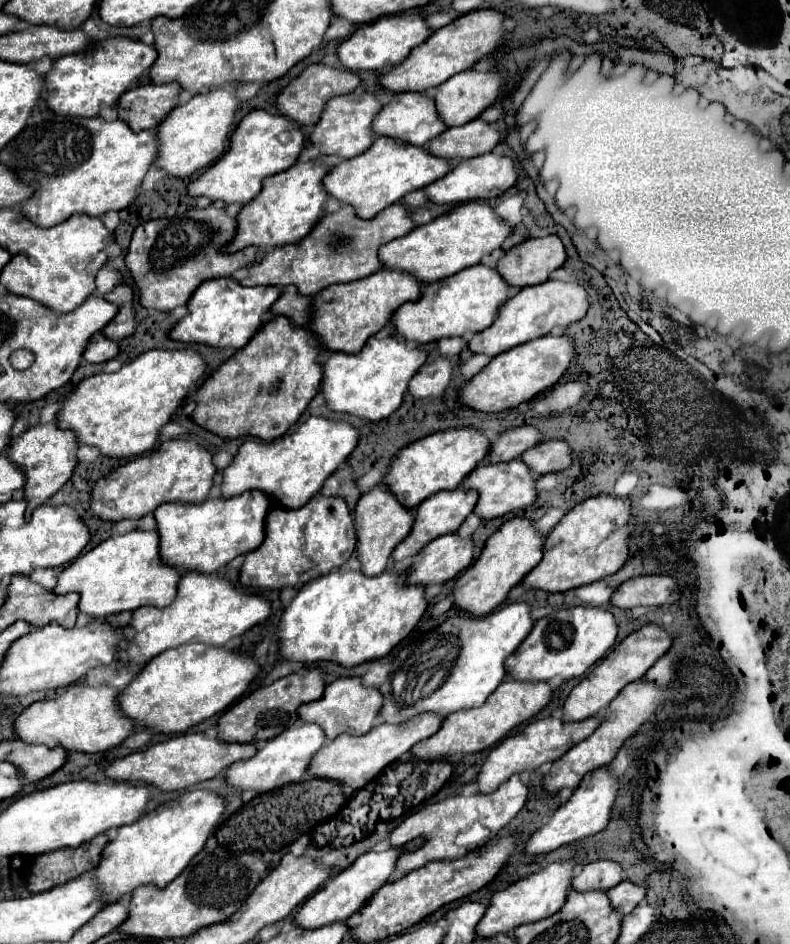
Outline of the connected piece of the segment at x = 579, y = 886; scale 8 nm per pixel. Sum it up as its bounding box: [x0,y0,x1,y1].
[573,860,623,890]

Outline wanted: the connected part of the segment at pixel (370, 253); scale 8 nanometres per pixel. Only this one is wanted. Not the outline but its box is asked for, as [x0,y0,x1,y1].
[241,202,417,296]

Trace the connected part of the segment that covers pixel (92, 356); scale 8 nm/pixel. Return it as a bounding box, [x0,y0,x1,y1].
[83,332,119,362]

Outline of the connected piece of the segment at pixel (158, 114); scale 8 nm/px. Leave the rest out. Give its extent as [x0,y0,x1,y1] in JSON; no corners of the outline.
[119,82,181,132]

